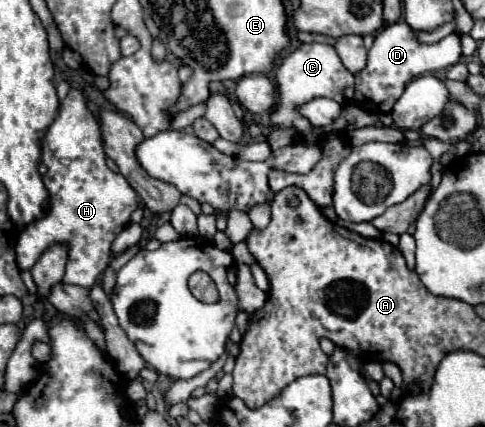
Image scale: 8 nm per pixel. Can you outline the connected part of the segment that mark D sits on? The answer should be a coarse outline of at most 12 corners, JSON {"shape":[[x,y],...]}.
{"shape":[[404,21],[380,29],[354,101],[390,113],[404,85],[462,57],[460,37],[422,45]]}

